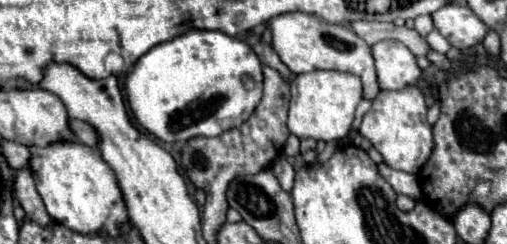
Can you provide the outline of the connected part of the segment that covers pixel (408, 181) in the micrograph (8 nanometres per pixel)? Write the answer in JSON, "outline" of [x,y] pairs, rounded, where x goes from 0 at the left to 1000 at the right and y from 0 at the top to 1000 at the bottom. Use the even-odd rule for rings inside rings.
{"outline":[[[750,668],[746,693],[750,693],[753,725],[761,725],[761,742],[777,766],[777,783],[785,799],[805,799],[805,807],[813,807],[821,824],[832,807],[832,783],[828,783],[821,717],[801,709],[801,701],[781,701],[781,693],[765,684],[761,668]]]}

